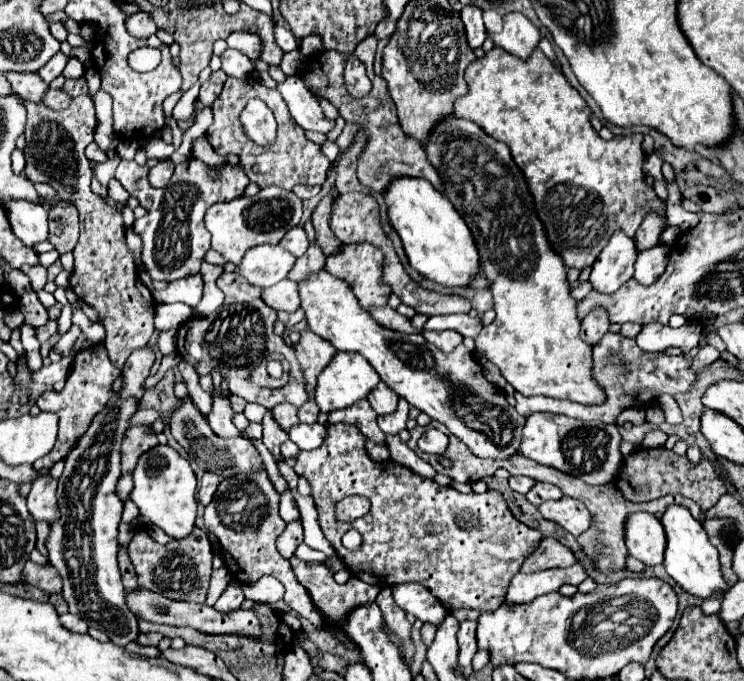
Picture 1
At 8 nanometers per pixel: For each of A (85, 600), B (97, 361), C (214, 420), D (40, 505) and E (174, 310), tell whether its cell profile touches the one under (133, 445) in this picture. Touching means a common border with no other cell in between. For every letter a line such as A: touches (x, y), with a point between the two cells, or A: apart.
A: touches (120, 450)
B: apart
C: apart
D: apart
E: apart

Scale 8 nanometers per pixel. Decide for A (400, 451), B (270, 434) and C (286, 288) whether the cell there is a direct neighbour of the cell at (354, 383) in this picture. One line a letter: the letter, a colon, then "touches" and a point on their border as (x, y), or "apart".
A: apart
B: apart
C: apart

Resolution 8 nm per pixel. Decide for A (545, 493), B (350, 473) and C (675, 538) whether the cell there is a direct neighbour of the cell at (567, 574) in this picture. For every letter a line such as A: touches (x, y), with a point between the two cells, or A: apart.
A: apart
B: touches (509, 585)
C: apart

